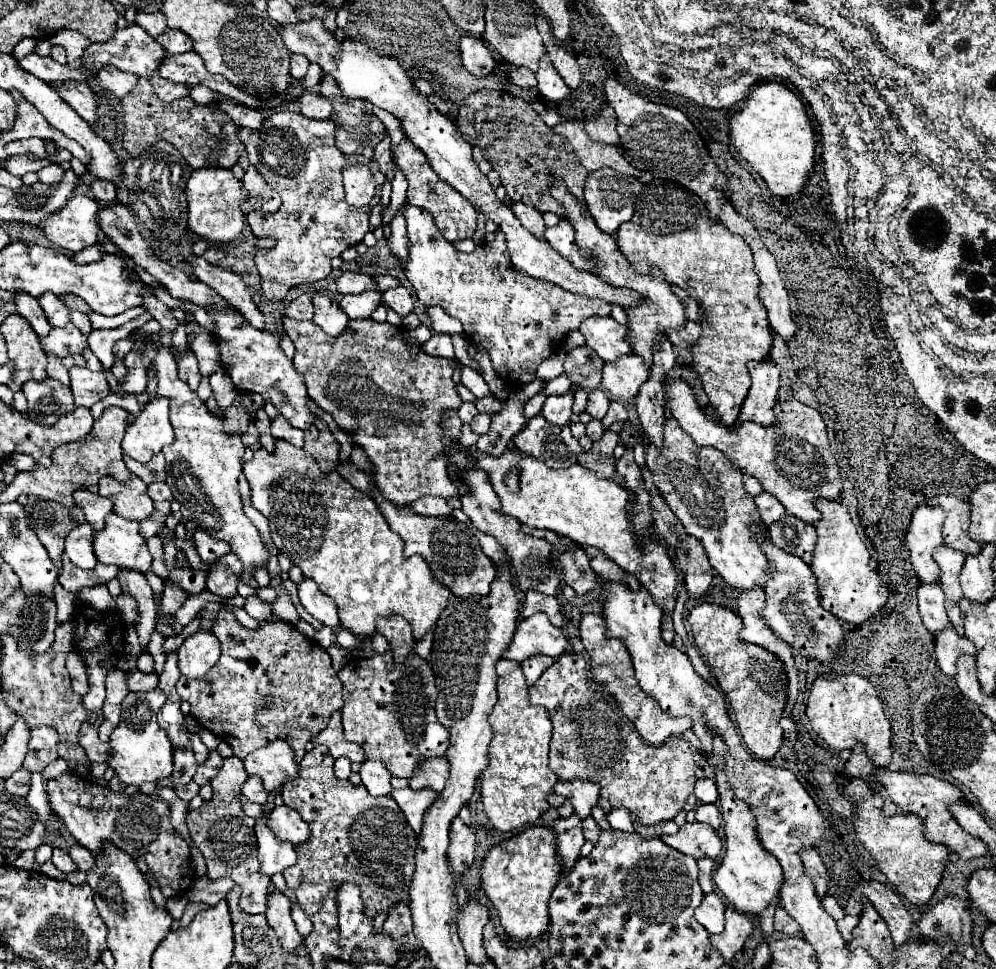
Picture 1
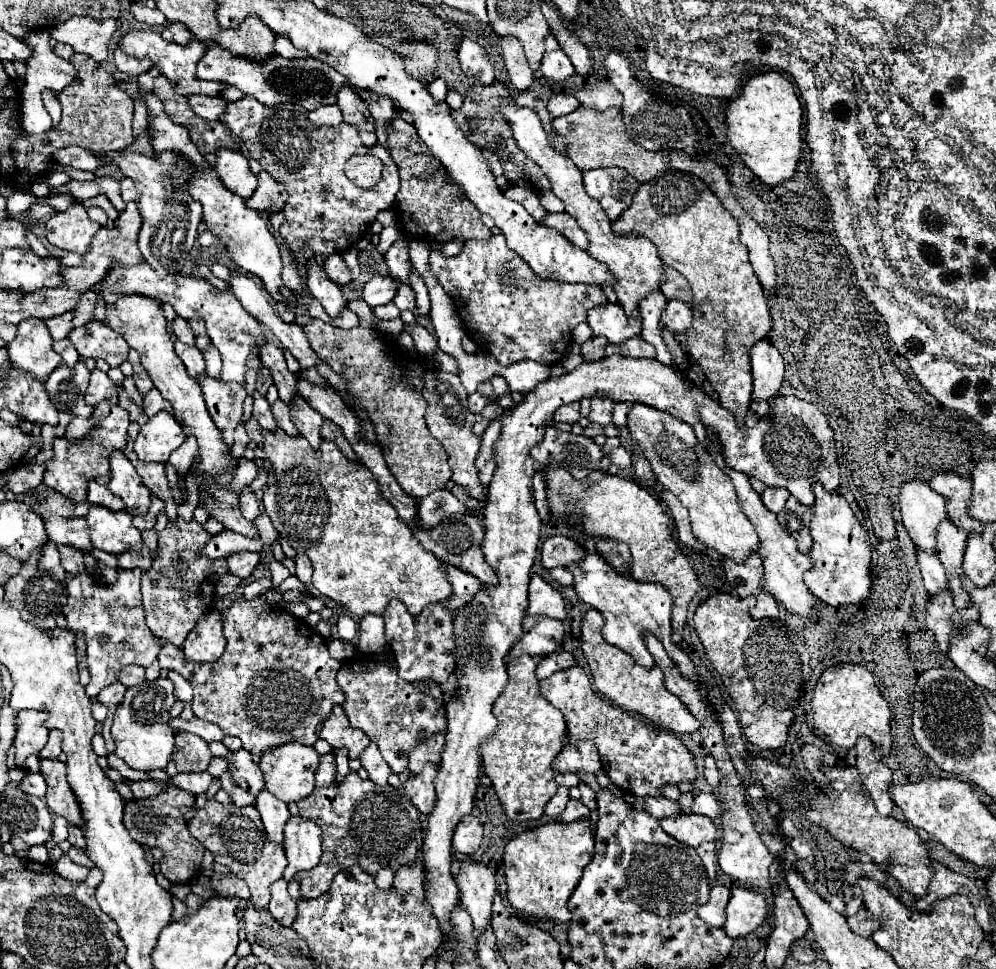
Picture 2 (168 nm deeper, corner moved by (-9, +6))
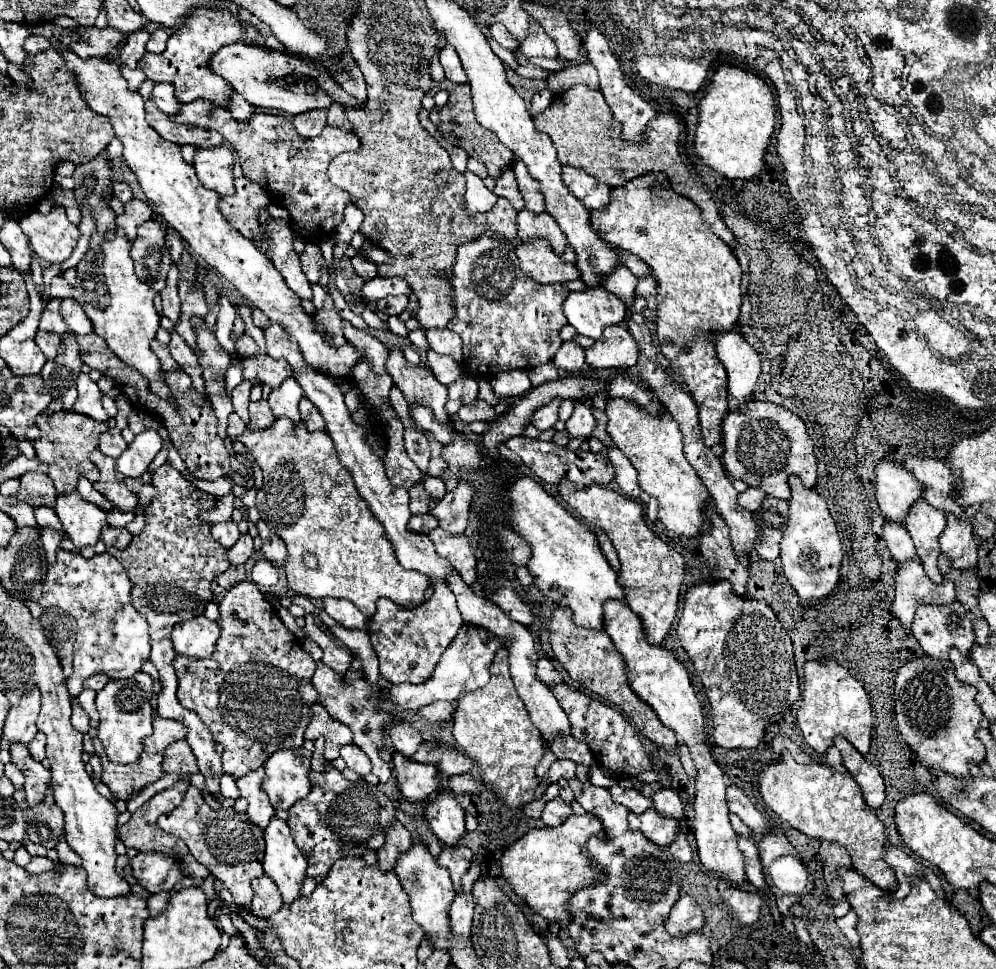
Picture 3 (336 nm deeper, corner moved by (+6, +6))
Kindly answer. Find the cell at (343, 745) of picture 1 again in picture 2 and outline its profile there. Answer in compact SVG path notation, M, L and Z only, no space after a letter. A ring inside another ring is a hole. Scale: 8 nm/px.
M341 706L333 708L333 714L323 724L319 738L327 740L333 748L347 748L351 758L361 756L361 752L369 746L369 738L361 730L357 730L349 724Z

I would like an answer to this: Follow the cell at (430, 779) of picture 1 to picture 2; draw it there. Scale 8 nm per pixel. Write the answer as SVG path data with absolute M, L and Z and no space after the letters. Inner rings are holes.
M437 734L429 738L425 744L415 746L413 752L409 752L409 770L411 774L417 774L423 770L425 764L439 764L441 762L441 752L445 748L445 736Z

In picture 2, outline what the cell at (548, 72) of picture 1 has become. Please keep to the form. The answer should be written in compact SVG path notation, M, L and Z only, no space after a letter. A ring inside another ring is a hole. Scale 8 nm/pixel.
M549 34L545 38L545 56L541 60L541 72L545 78L549 78L553 82L563 82L575 74L573 64L565 56L565 52L561 50L561 46L557 44L553 34Z

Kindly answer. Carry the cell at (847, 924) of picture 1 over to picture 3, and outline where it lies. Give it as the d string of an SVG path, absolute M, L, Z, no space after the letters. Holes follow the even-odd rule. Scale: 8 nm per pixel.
M850 910L844 918L838 918L836 920L838 928L844 932L844 936L848 938L848 942L852 944L852 948L858 948L858 940L860 940L860 936L856 932L856 922L858 922L858 918L856 918L854 910Z

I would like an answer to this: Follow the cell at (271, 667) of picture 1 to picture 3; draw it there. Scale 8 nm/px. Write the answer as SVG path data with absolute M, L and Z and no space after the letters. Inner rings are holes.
M254 582L236 584L222 602L220 608L220 640L210 658L192 658L178 656L174 660L178 674L178 702L196 712L200 720L208 726L212 740L222 744L222 768L224 772L234 774L236 778L244 776L250 770L264 766L264 760L272 752L286 748L300 748L304 742L304 730L310 722L310 706L318 700L318 692L312 686L312 674L316 662L306 654L298 640L292 638L292 632L280 622L276 608L264 598L260 588Z

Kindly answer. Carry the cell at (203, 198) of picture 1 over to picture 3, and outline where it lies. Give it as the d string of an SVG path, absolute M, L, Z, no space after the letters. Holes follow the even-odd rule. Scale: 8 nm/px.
M224 144L216 148L196 150L194 168L196 168L198 180L206 188L218 192L220 196L228 196L234 192L232 166L234 166L234 156Z

